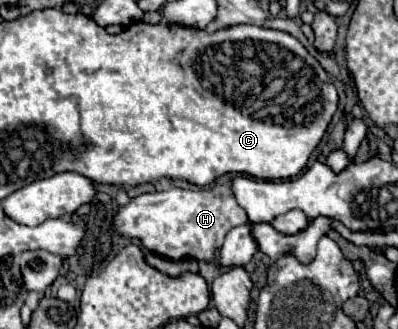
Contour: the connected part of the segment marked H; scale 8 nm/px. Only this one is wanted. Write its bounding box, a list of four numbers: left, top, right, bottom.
[114,183,248,263]

